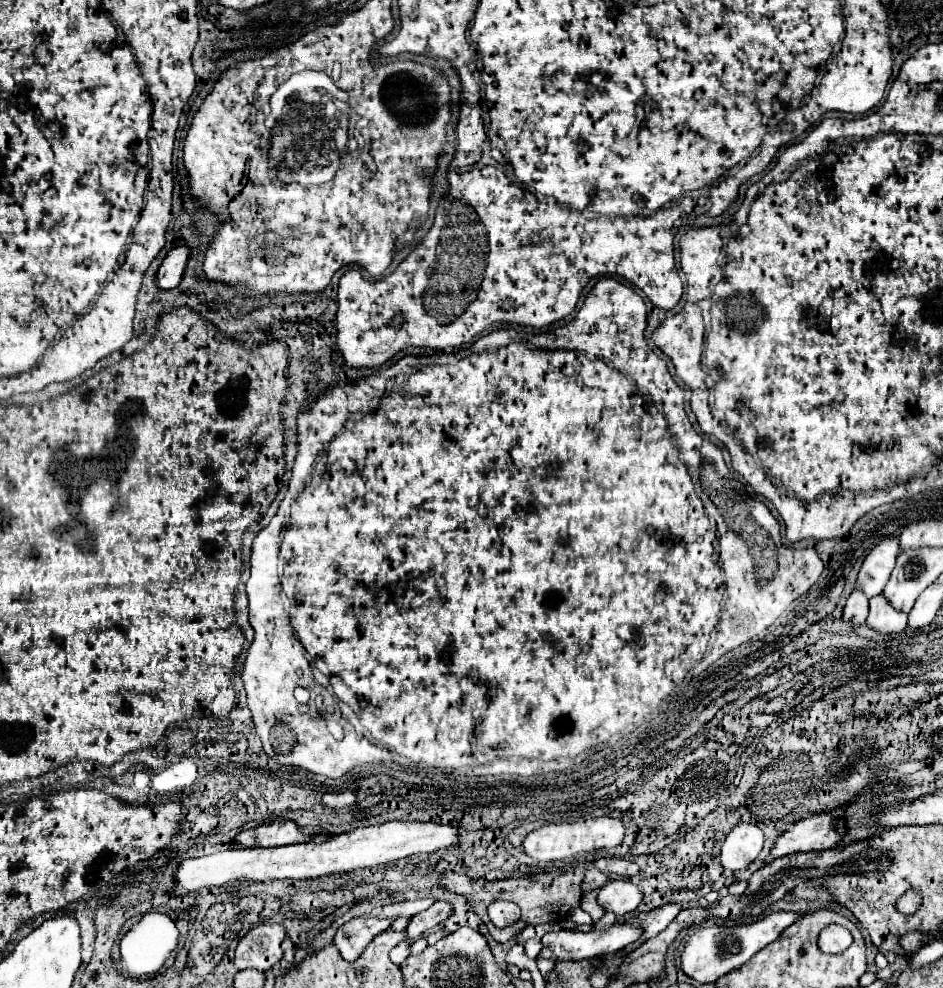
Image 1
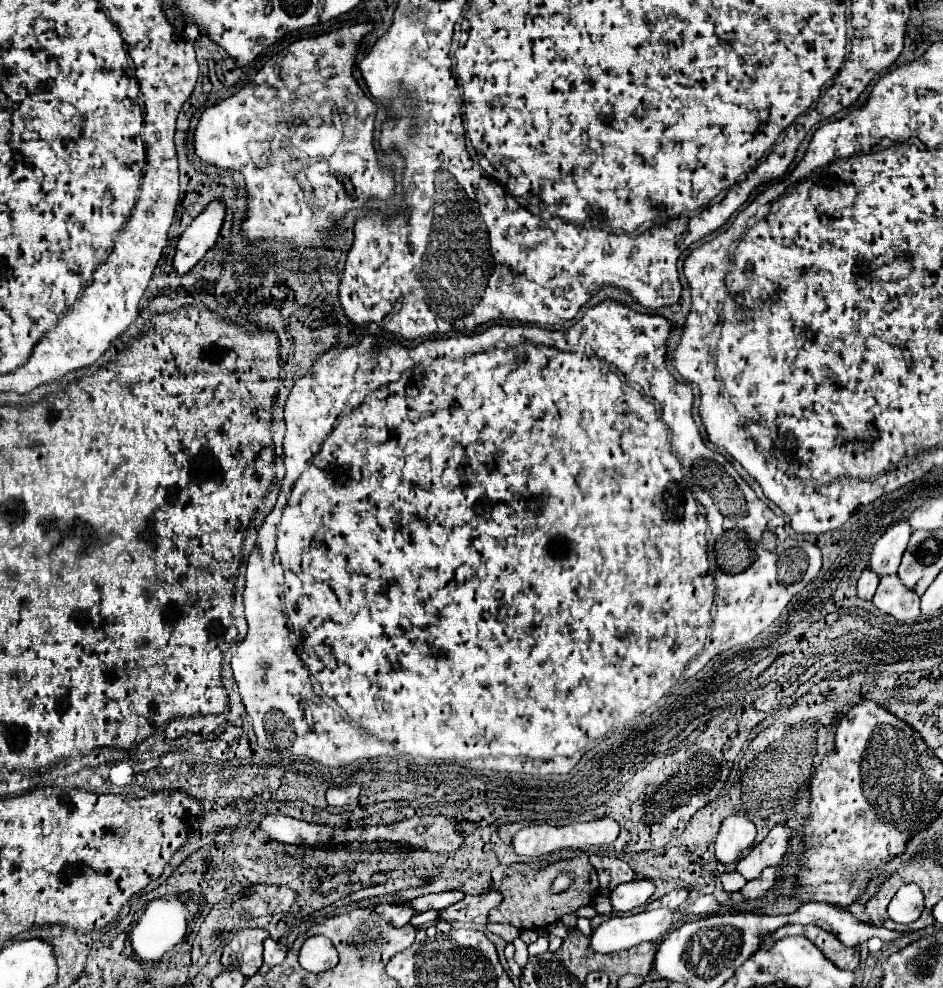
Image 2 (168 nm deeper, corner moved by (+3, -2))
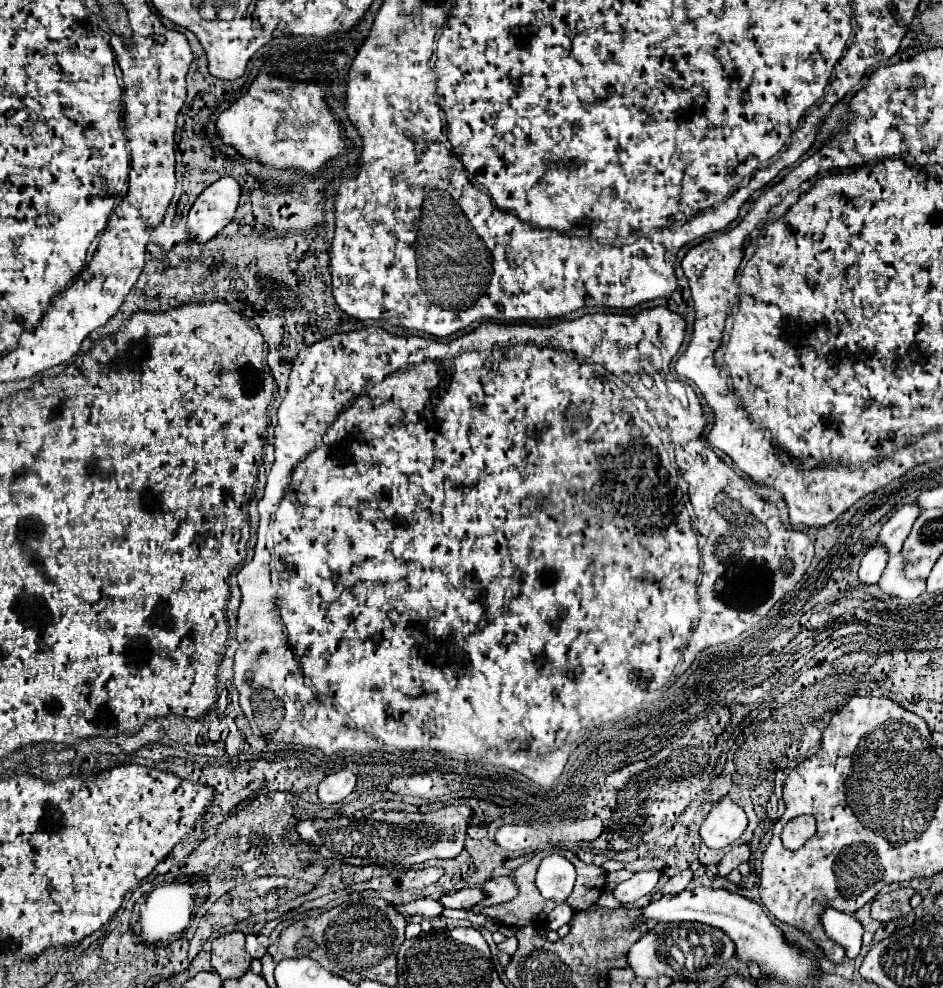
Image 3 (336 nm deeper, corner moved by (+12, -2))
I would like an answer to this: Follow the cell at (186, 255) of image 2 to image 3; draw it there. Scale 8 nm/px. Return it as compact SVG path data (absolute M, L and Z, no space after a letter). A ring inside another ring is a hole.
M224 176L198 196L188 214L188 232L194 234L196 242L214 238L228 222L232 222L240 194L240 182L232 176Z

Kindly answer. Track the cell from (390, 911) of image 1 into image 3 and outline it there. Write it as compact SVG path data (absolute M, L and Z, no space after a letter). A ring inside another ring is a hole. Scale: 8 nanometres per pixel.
M466 888L452 896L444 896L440 902L446 908L472 908L476 902L482 902L484 898L486 898L486 894L482 888Z

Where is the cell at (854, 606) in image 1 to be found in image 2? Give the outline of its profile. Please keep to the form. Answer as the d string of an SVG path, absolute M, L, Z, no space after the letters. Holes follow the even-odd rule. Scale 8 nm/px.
M865 570L865 572L861 574L859 582L857 582L857 596L859 596L861 600L871 600L873 594L875 594L875 590L877 590L877 584L879 584L877 574L871 572L871 570Z

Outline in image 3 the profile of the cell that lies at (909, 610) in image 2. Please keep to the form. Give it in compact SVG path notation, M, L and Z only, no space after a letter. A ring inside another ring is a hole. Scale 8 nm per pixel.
M902 554L892 556L878 586L880 586L880 590L900 596L902 600L912 600L926 590L926 580L908 580L904 576L904 564L906 564L906 560Z

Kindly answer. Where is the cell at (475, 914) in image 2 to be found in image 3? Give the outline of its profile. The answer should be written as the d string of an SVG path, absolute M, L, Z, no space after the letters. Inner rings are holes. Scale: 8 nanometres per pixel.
M502 876L502 878L492 878L488 880L484 886L484 892L488 894L488 898L480 904L476 904L472 910L476 914L480 914L480 910L484 906L492 906L492 904L500 904L500 902L508 902L512 900L516 894L518 894L518 888L516 888L516 880L512 880L512 876Z

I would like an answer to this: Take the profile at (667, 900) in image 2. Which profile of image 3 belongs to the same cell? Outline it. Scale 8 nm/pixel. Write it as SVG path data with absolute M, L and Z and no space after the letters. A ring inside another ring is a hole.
M688 868L688 870L682 870L682 872L678 872L676 876L672 876L666 884L664 884L664 890L660 890L660 892L656 892L652 898L656 900L656 898L662 898L664 894L680 894L682 890L686 890L686 886L690 884L690 880L692 880L692 876L694 876L694 872Z

